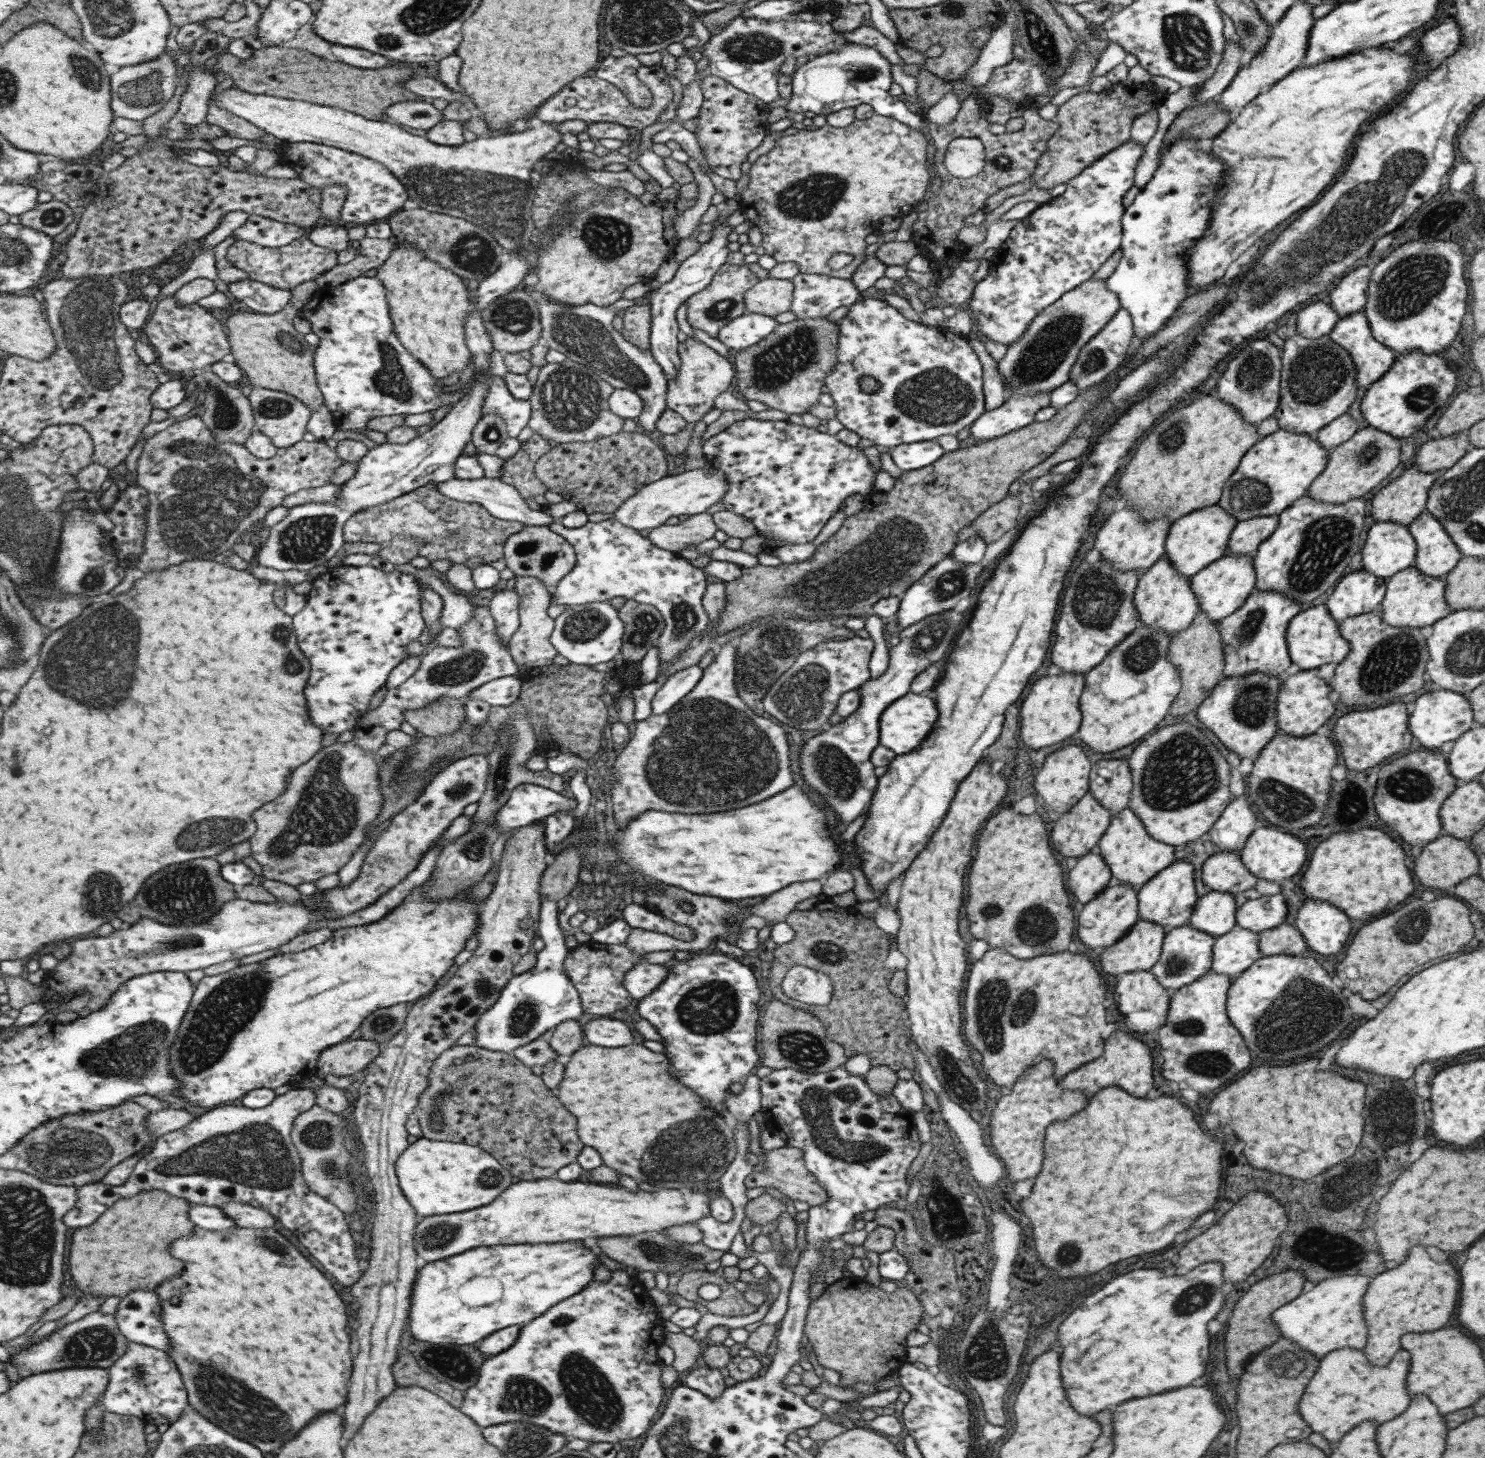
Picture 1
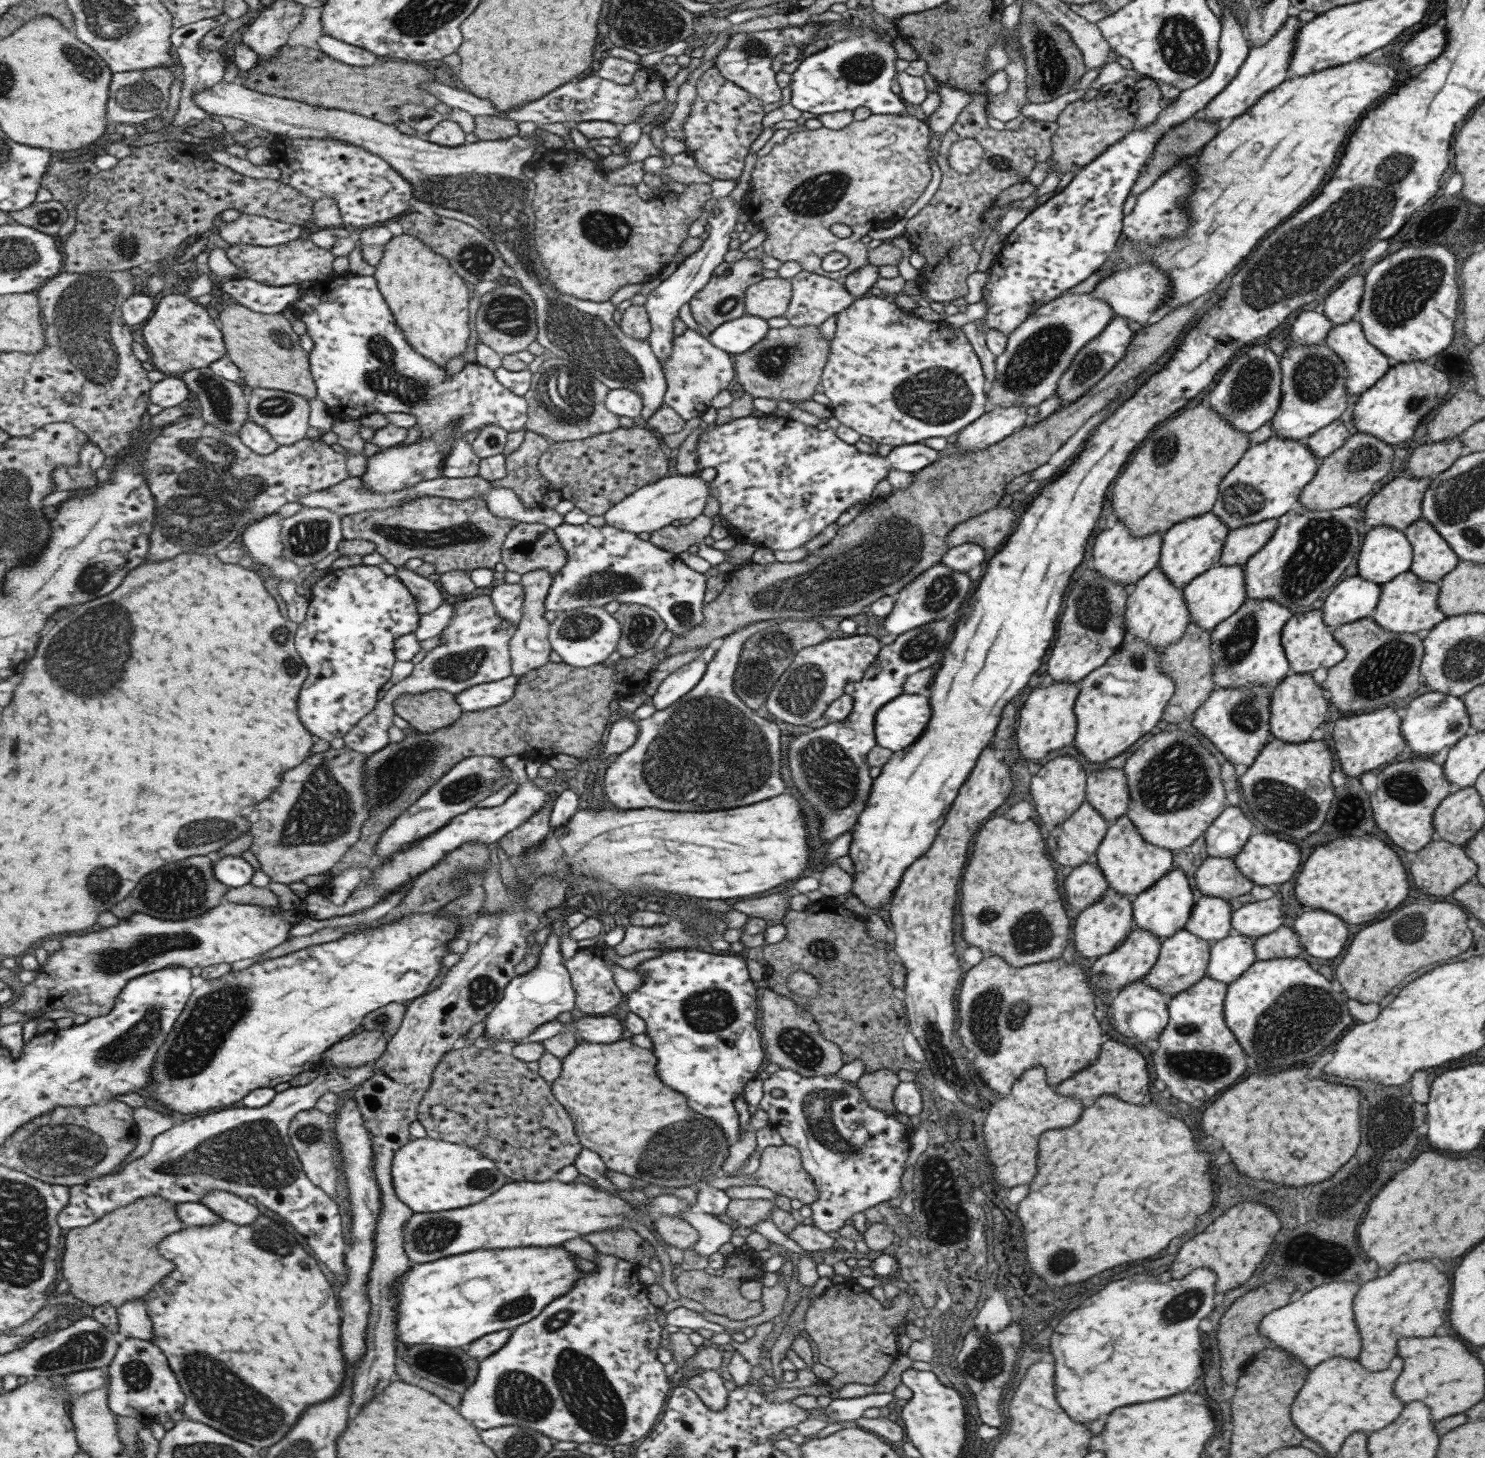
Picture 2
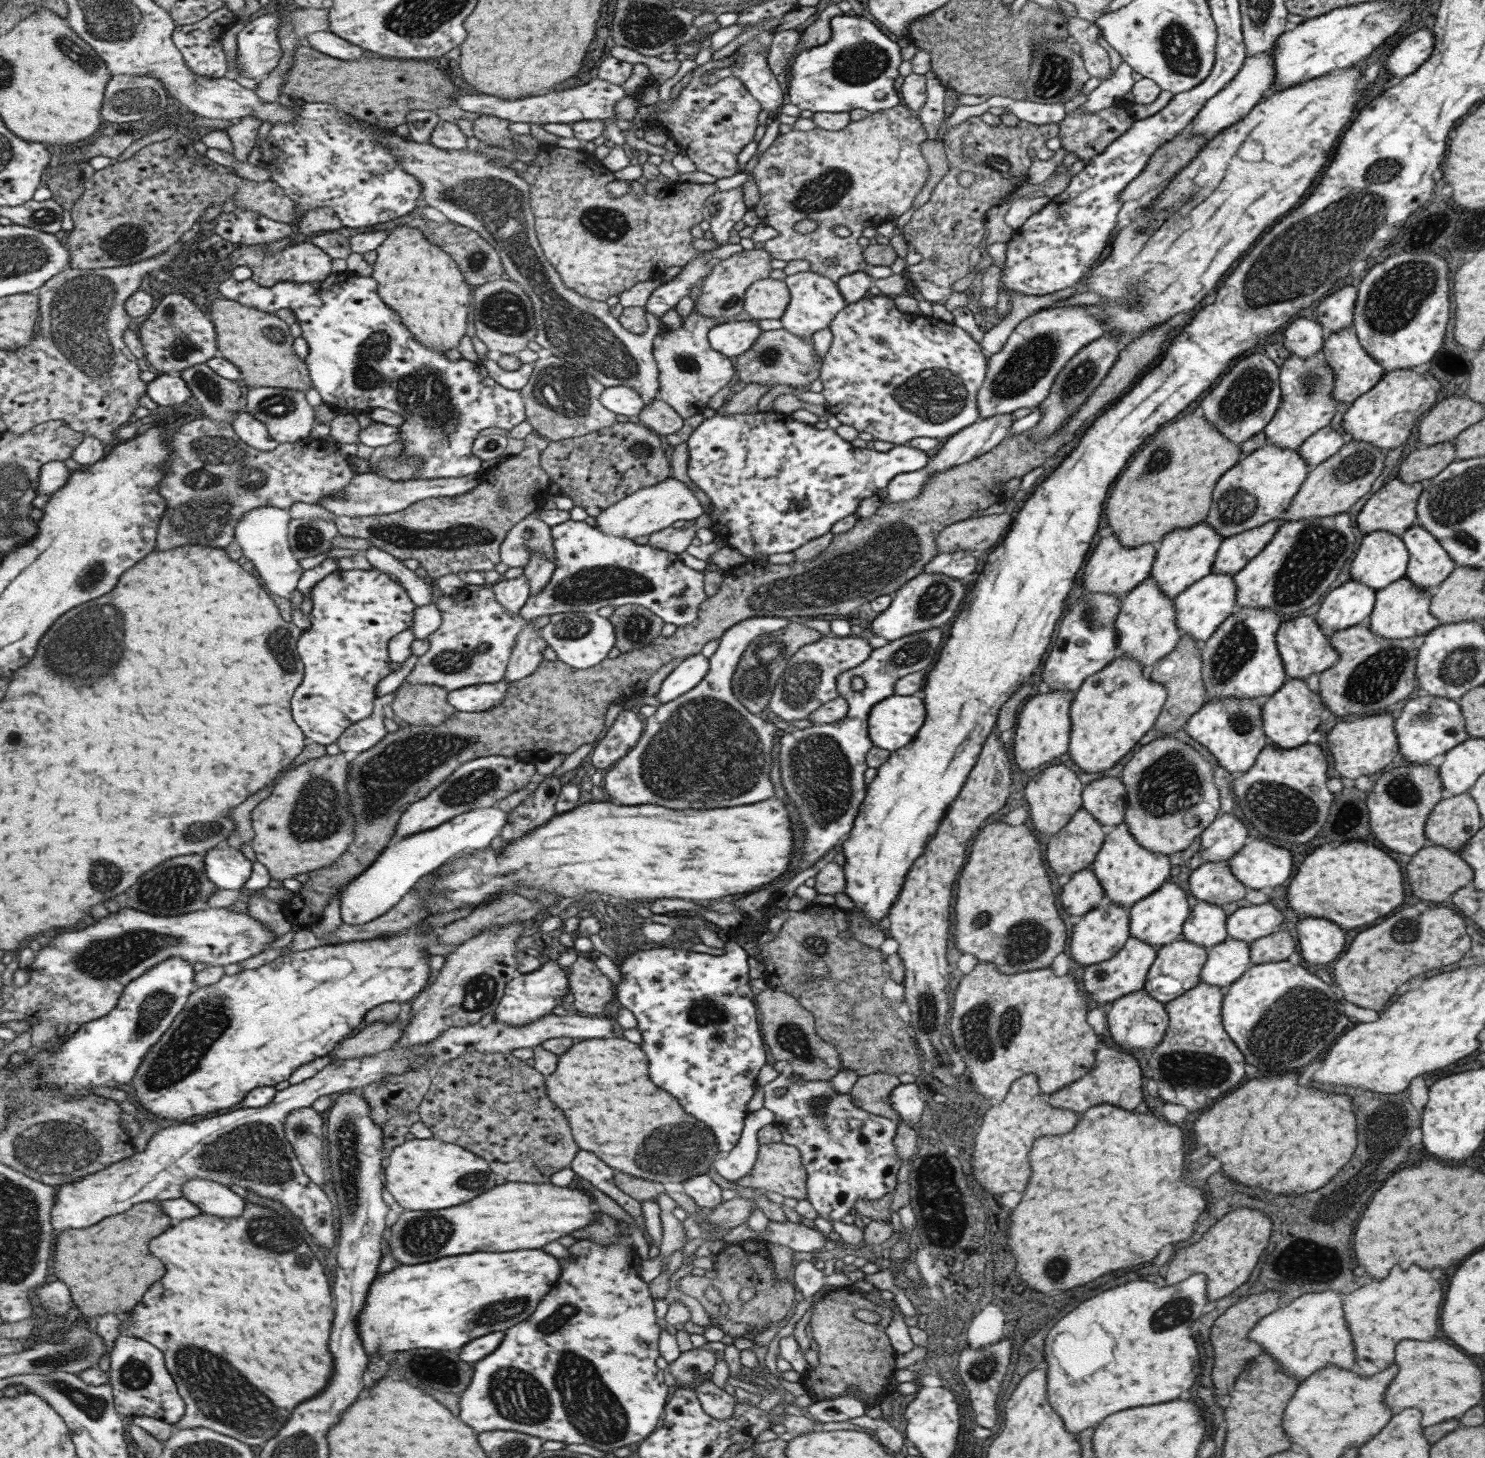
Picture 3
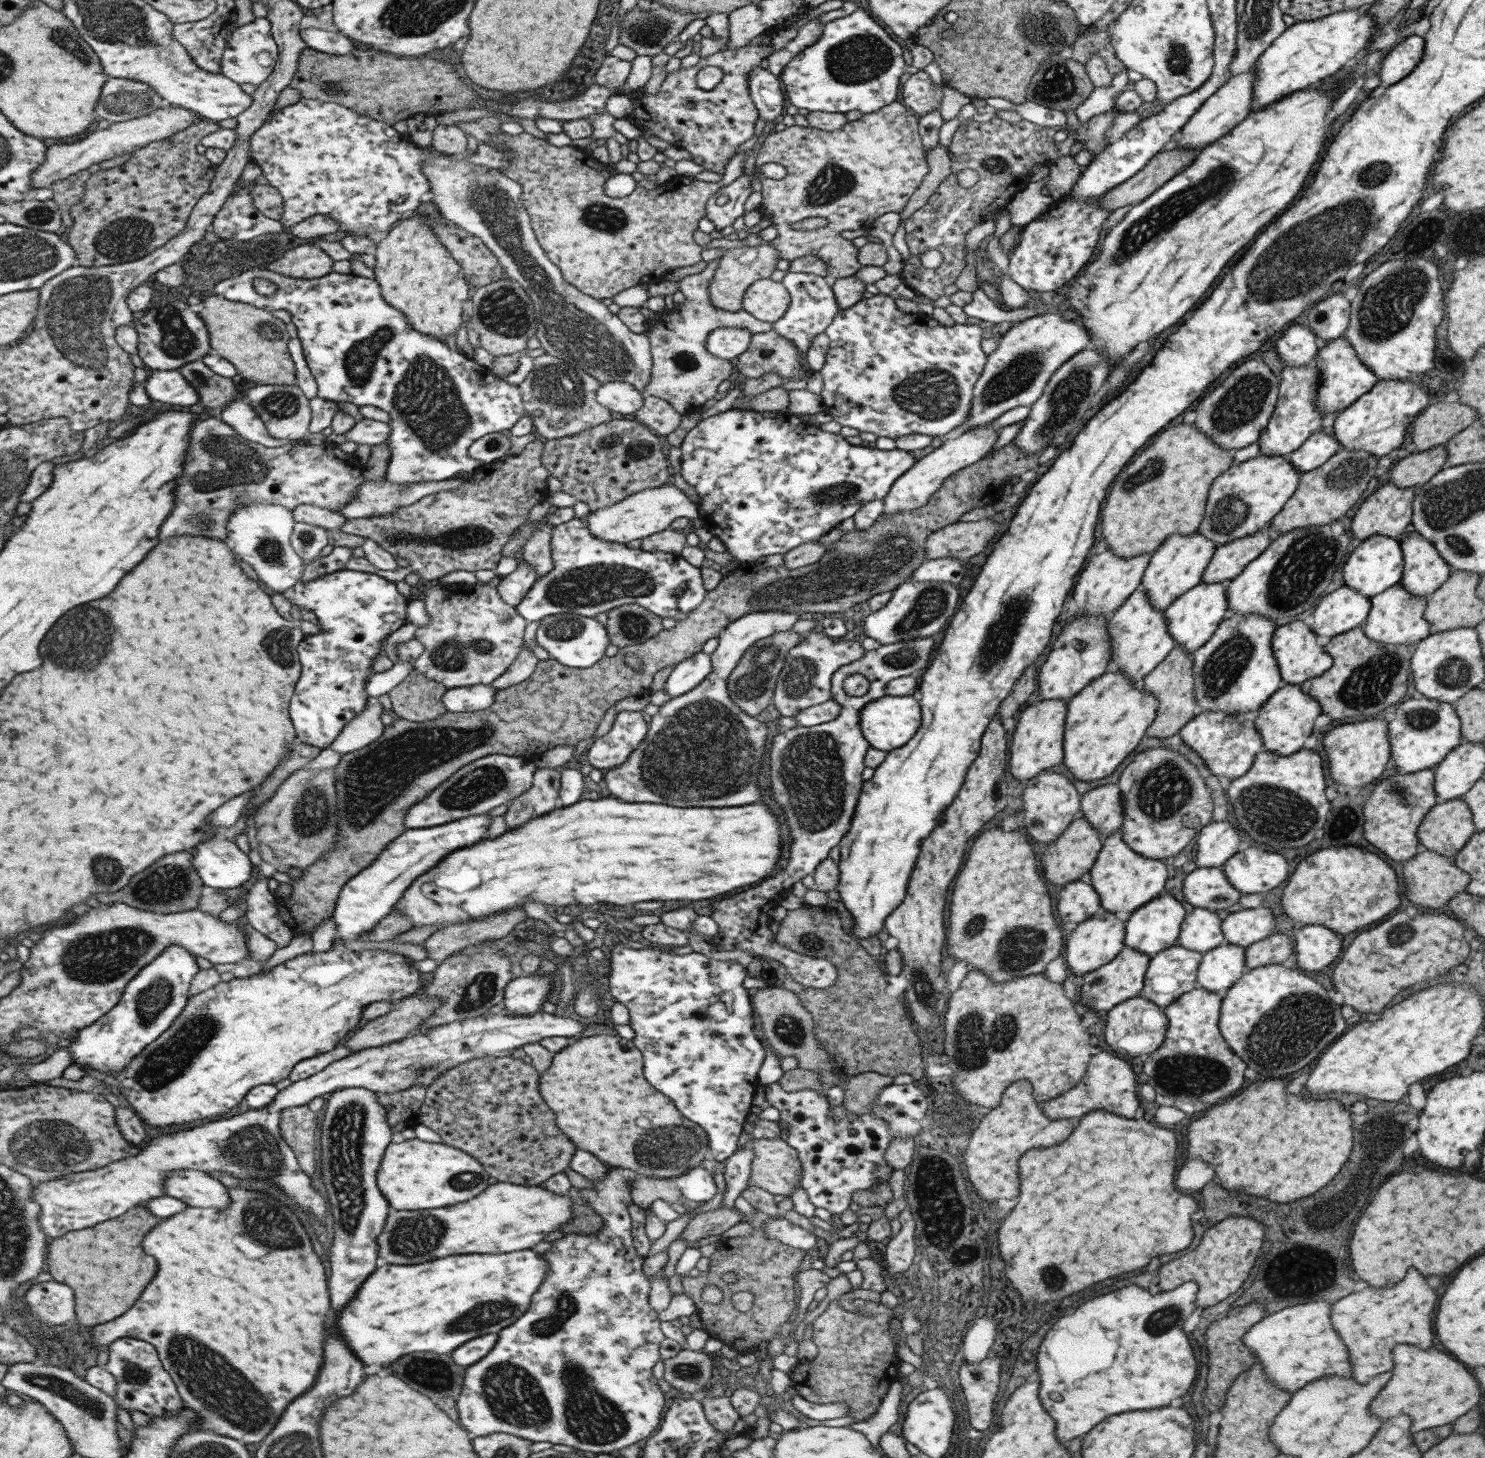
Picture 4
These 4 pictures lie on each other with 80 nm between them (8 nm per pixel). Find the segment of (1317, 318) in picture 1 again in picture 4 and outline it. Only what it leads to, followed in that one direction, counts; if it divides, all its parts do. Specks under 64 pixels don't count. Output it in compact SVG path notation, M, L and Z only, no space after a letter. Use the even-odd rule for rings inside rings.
M1291 325L1274 343L1275 352L1283 366L1293 368L1312 364L1319 348L1319 338L1309 327L1300 325Z

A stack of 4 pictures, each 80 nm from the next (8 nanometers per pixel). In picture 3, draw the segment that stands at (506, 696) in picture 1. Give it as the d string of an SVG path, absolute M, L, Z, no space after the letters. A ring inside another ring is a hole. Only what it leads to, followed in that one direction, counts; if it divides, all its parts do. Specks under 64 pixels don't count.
M501 680L493 684L468 686L450 692L449 701L457 711L463 713L486 711L502 701L508 684L509 682Z

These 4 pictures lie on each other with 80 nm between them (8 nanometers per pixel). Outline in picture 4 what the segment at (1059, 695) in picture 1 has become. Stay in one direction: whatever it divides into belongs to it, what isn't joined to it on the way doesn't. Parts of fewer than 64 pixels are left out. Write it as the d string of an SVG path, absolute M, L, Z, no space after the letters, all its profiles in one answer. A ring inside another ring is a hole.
M1039 700L1034 705L1025 707L1019 714L1016 724L1010 724L1013 728L1011 744L1008 749L1006 770L1013 779L1024 781L1033 779L1049 768L1062 763L1063 758L1063 731L1067 700Z

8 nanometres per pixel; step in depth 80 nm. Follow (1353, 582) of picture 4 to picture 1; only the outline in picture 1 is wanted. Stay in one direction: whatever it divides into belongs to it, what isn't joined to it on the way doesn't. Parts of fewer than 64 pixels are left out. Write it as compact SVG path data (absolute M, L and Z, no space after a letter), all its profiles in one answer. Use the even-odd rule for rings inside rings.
M1393 522L1374 523L1358 553L1363 571L1386 580L1415 562L1415 541L1407 527Z

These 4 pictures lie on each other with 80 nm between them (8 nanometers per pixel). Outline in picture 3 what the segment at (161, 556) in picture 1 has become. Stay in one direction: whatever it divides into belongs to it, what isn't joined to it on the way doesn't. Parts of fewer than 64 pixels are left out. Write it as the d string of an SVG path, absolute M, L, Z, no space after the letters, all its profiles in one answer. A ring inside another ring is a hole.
M201 417L195 420L183 420L179 426L175 429L171 429L168 433L168 443L170 447L174 450L172 458L168 461L168 474L162 480L160 484L160 491L163 498L167 500L168 510L165 511L164 519L160 523L160 530L157 531L157 546L155 551L164 551L180 548L180 546L185 545L209 545L210 547L221 547L227 546L233 536L237 534L237 526L241 524L241 518L245 518L245 514L249 514L251 510L261 510L263 508L281 508L281 509L291 509L296 503L307 503L307 504L317 504L321 502L321 499L328 497L333 497L339 494L351 484L351 481L358 475L353 468L351 468L350 457L345 457L343 454L339 453L338 443L326 441L321 438L311 438L307 440L294 442L294 443L280 443L280 445L275 448L275 450L262 451L249 443L246 443L242 438L236 433L234 426L227 421L215 420L209 417Z

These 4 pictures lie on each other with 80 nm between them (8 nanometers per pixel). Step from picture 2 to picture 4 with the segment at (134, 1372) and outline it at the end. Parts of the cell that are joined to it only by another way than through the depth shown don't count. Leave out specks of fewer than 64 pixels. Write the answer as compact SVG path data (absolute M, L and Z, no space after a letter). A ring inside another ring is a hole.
M120 1338L109 1346L108 1362L105 1367L118 1380L115 1400L119 1409L135 1409L149 1416L178 1415L186 1402L182 1399L175 1379L160 1359L160 1353L153 1343L138 1338Z

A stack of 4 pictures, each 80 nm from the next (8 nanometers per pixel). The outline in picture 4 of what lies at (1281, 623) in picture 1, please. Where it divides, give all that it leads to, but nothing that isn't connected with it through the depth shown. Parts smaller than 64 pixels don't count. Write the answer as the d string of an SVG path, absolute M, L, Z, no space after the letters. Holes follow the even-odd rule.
M1233 613L1229 618L1218 623L1209 641L1191 653L1193 698L1200 712L1212 710L1224 714L1236 714L1238 711L1247 710L1255 713L1275 690L1284 685L1271 652L1273 632L1275 632L1273 622L1258 614Z

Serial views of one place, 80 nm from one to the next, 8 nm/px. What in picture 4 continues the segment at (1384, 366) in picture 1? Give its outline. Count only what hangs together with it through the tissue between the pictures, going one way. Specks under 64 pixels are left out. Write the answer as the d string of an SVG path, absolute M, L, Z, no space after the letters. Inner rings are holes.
M1343 336L1319 344L1312 364L1318 369L1320 378L1314 404L1316 404L1316 410L1320 410L1322 414L1335 412L1335 410L1342 411L1370 388L1373 388L1378 381L1377 376L1374 376L1366 366L1361 364L1349 341Z

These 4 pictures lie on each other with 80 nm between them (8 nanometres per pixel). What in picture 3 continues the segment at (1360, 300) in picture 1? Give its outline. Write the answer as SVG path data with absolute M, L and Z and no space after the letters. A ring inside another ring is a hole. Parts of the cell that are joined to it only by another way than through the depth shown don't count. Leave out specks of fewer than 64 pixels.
M1346 285L1327 296L1325 300L1321 300L1321 304L1313 310L1311 319L1320 324L1324 338L1350 326L1355 298L1357 298L1356 287Z

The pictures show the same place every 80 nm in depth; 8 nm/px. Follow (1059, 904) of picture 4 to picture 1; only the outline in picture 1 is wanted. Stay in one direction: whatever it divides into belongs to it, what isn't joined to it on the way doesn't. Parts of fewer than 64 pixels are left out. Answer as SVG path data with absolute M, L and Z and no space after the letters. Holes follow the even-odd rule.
M1088 852L1077 858L1076 865L1068 871L1067 890L1075 902L1085 904L1095 898L1110 882L1109 867L1100 854Z

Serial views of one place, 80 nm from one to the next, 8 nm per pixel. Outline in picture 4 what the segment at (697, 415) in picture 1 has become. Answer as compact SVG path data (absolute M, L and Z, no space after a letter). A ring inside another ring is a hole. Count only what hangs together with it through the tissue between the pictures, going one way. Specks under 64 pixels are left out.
M715 263L707 264L699 273L687 275L684 280L678 281L678 290L685 297L685 302L680 306L675 305L674 310L654 312L655 324L652 327L646 325L652 365L649 382L644 386L643 394L668 402L679 416L703 410L704 402L715 396L717 386L731 374L731 365L727 360L713 356L704 347L712 330L744 328L753 334L772 329L771 322L761 322L743 309L729 313L709 304L708 282L716 268Z

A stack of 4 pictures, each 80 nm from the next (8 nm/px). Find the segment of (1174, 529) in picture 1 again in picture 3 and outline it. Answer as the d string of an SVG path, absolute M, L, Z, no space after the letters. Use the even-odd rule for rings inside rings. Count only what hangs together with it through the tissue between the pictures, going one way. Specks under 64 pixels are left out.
M1203 520L1187 529L1170 531L1157 543L1157 552L1149 576L1167 598L1176 597L1203 576L1209 575L1215 553L1223 539Z

